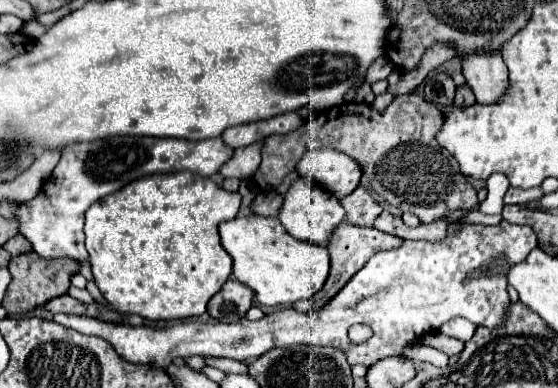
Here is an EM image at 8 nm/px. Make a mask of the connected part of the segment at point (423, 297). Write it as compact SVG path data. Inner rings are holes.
M502 221L500 225L464 225L458 235L448 235L440 243L430 241L404 241L404 245L396 251L382 251L376 253L344 287L334 295L322 309L298 313L292 307L280 309L276 313L264 315L260 321L242 319L238 323L226 325L226 323L180 323L166 329L152 329L152 327L134 327L130 323L116 323L108 325L108 321L96 321L94 317L72 317L70 313L56 313L54 321L76 329L84 335L96 335L104 341L112 343L116 353L126 359L128 363L140 363L140 365L156 365L160 369L168 369L168 365L176 357L228 357L236 361L250 361L260 357L262 353L270 351L272 347L288 347L294 343L306 343L306 345L334 345L346 351L348 363L356 365L362 363L366 367L374 365L376 361L390 357L390 355L402 355L406 347L418 343L424 335L438 331L448 319L452 317L466 317L474 325L482 325L488 329L494 329L496 325L502 325L504 317L508 317L510 297L508 297L508 283L504 275L485 276L482 269L492 263L492 257L504 253L508 261L514 265L524 260L524 257L536 247L536 235L528 225L514 225L508 221ZM474 273L472 281L466 281L466 275ZM354 323L366 323L372 327L372 337L360 345L352 345L348 341L348 329Z

